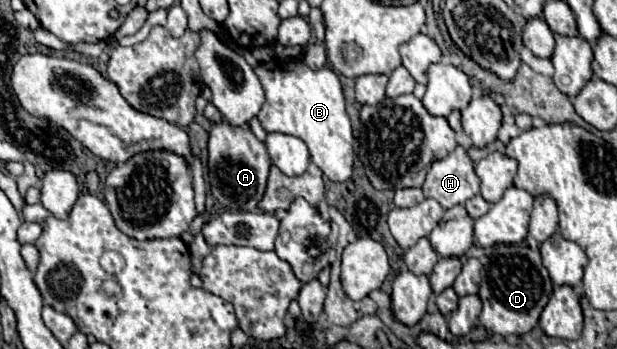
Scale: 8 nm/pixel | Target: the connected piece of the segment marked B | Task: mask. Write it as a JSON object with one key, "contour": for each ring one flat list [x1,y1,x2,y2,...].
{"contour":[[302,59,284,61,280,63,280,69,260,65,254,73,258,75,266,95,262,111,258,113,262,129,266,133,300,137,308,145,312,161,330,181,348,181,354,165,354,135,350,117,344,109,344,95,338,75,330,67,312,71]]}

